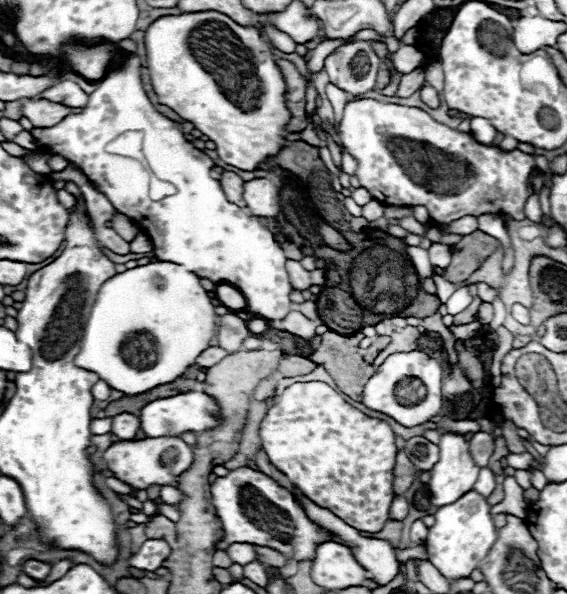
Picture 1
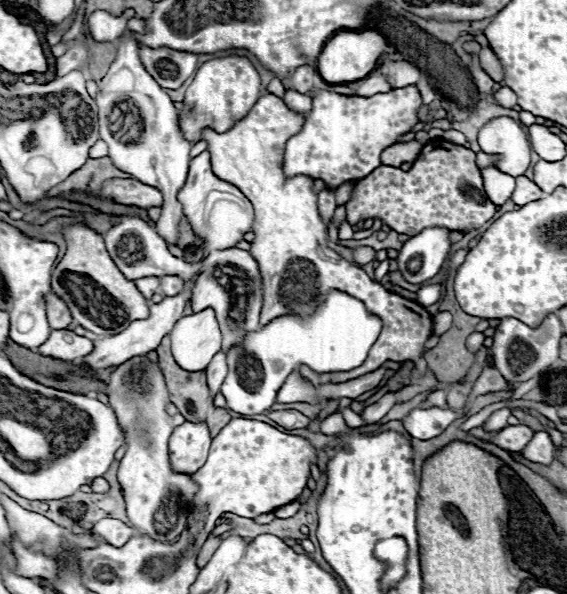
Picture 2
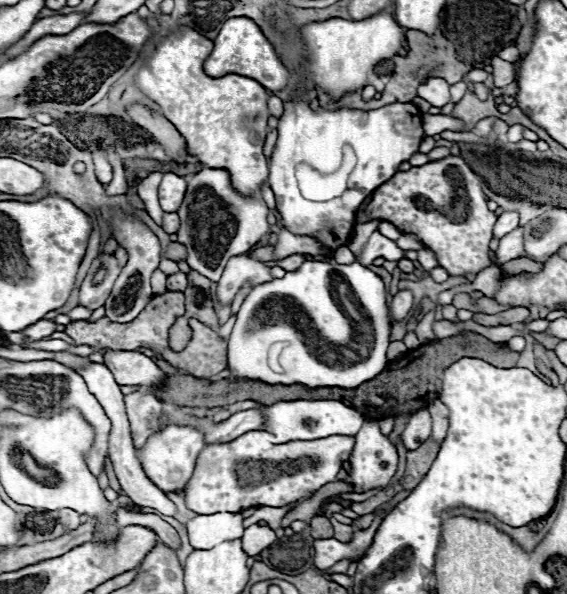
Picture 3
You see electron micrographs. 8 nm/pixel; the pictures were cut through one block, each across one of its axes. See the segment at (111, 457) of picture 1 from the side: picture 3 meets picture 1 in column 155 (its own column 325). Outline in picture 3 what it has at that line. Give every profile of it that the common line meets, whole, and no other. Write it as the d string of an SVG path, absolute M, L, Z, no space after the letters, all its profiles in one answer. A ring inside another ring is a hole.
M264 430L246 432L230 442L206 444L196 458L192 478L184 486L186 506L196 512L242 512L258 506L284 506L298 502L328 482L350 458L354 438L328 436L318 440L294 440L288 444L272 444Z

